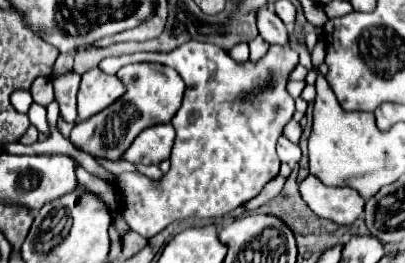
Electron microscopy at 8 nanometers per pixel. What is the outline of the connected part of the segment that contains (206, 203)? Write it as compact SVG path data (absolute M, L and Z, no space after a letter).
M191 40L167 54L137 52L137 54L111 56L111 58L105 58L99 64L99 68L107 74L115 74L121 66L133 64L133 62L161 62L165 66L171 66L179 72L179 76L187 84L183 104L171 120L177 132L175 146L171 152L171 170L159 182L153 182L143 174L119 174L117 176L121 204L125 206L123 214L127 216L127 224L137 234L151 238L163 228L167 228L171 222L181 220L181 218L203 220L203 218L227 216L237 206L243 206L245 202L255 198L263 190L263 186L279 174L279 158L275 152L277 138L281 136L283 126L291 120L295 112L295 100L285 90L287 74L299 62L299 54L295 50L291 50L289 46L271 46L267 56L263 56L263 60L259 60L257 64L251 64L251 62L237 64L235 60L231 60L231 56L223 48L215 44Z

